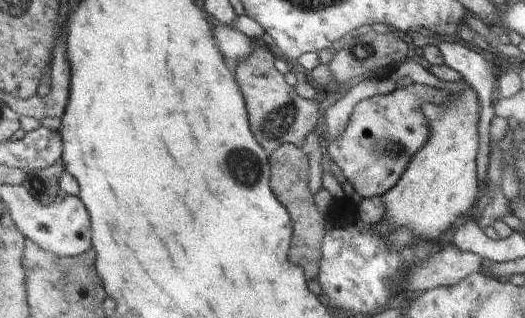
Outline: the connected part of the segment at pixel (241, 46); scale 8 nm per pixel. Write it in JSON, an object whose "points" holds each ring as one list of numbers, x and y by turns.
{"points":[[228,25,213,28,213,35,222,55,235,62,235,66,261,41,255,40]]}

